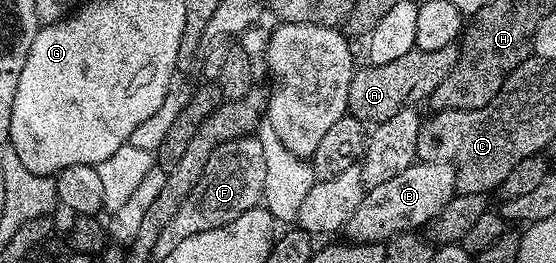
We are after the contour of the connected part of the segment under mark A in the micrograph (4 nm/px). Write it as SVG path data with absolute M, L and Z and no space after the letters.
M456 44L442 46L442 50L422 50L413 48L402 54L402 58L394 58L394 62L373 64L353 71L348 95L348 112L360 120L375 126L403 108L418 105L419 100L427 101L438 90L442 78L454 70L460 60L460 50Z

